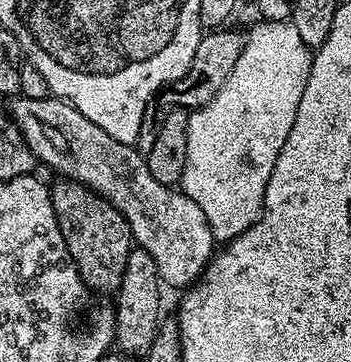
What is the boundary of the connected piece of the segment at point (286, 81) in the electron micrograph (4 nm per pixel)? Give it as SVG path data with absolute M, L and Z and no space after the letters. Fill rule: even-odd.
M260 19L258 23L259 25L251 33L249 31L246 33L241 58L237 58L237 66L233 66L233 74L229 74L229 78L225 78L225 86L221 86L221 90L217 90L213 102L195 108L189 115L189 126L187 127L189 154L185 158L185 174L181 181L181 190L189 198L193 198L193 202L197 202L197 206L201 206L201 214L205 214L211 227L211 233L219 242L226 242L245 234L245 230L252 228L255 221L262 216L265 186L269 186L269 178L273 174L273 166L277 166L281 146L285 146L285 138L289 138L289 130L293 130L293 118L297 118L297 106L301 106L301 94L305 94L305 82L309 82L309 74L311 73L313 52L312 49L305 46L305 42L301 42L301 34L297 34L297 26L293 26L290 20L273 22L272 20Z

